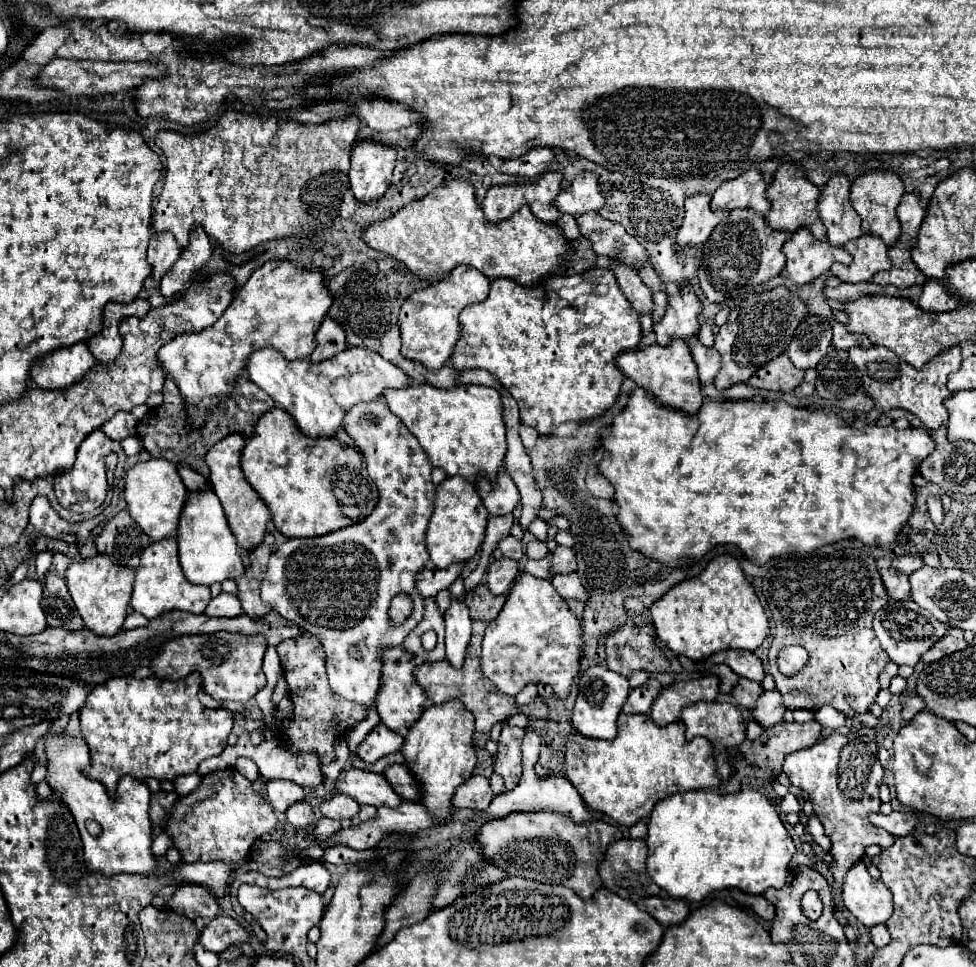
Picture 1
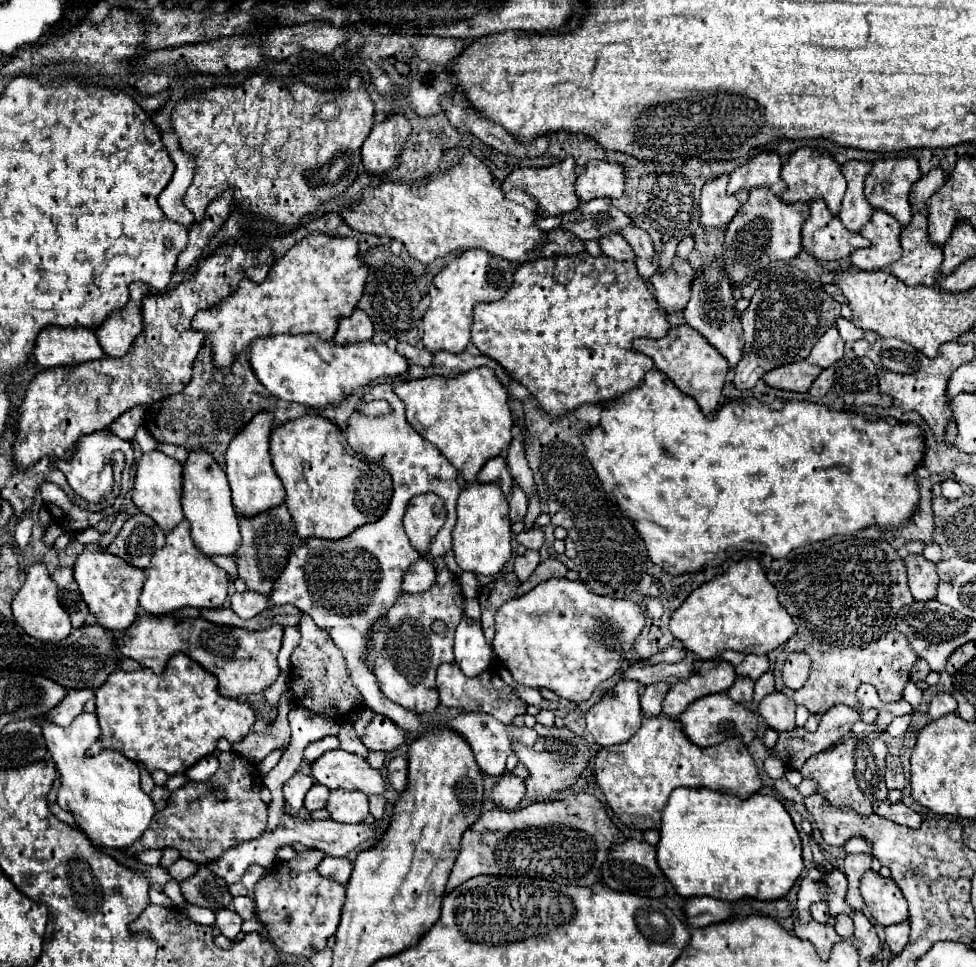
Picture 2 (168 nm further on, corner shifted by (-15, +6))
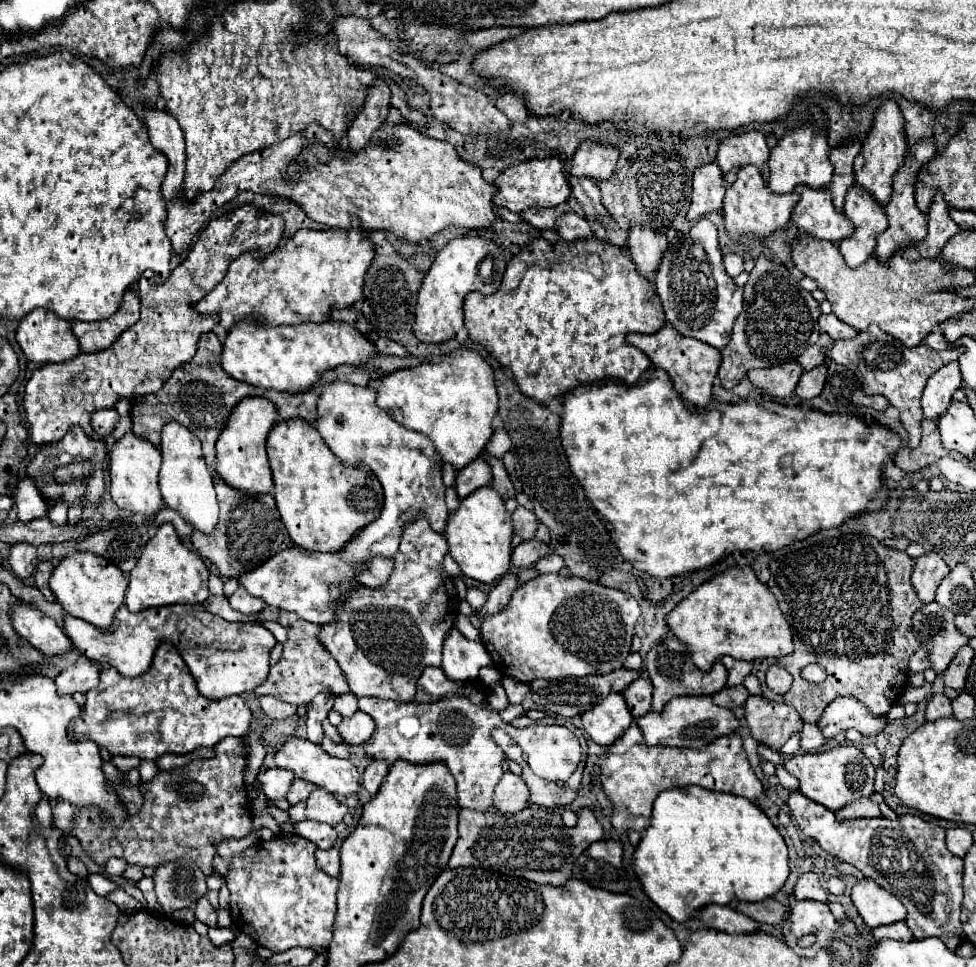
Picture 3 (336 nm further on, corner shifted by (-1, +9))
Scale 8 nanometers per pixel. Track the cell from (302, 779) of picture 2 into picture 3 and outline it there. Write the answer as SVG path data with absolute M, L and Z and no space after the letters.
M272 767L266 773L262 773L258 777L258 781L260 781L262 791L266 793L266 797L276 801L276 799L284 799L286 793L290 791L290 785L294 781L294 773L288 773L286 769Z

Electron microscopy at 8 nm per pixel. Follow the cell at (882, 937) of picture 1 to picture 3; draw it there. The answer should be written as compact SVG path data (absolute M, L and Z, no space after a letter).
M898 921L898 923L890 923L890 925L882 925L882 927L876 927L872 931L874 935L874 941L876 943L882 943L886 939L894 939L894 941L912 941L912 933L910 929L906 927L906 923Z

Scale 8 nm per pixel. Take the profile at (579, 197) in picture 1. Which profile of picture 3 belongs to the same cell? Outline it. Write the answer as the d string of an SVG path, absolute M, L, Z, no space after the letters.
M586 141L582 143L574 157L572 157L572 177L590 177L596 181L606 181L616 169L618 161L618 151L616 149L606 149L598 143Z

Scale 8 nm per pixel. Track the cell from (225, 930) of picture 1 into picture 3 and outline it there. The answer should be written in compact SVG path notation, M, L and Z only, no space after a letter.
M202 897L202 899L198 901L198 905L194 907L194 913L196 913L196 919L202 921L202 923L206 923L208 927L218 927L218 913L216 913L216 909L208 903L206 897Z

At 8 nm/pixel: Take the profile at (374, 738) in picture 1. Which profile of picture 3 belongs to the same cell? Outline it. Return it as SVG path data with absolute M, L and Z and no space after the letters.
M356 711L352 717L342 719L342 723L338 725L338 731L348 745L362 745L370 741L374 729L374 719L362 711Z

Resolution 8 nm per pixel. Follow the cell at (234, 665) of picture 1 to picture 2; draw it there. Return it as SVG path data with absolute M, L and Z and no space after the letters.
M138 614L134 624L116 638L116 648L122 656L136 660L138 664L150 668L154 674L160 674L166 668L166 662L172 654L184 652L192 660L196 660L204 670L212 672L218 680L218 692L228 698L236 698L242 694L262 692L268 688L280 674L276 656L282 646L282 626L272 624L266 630L250 632L240 628L222 630L214 622L204 618L184 618L178 620L172 614L166 616L150 616Z

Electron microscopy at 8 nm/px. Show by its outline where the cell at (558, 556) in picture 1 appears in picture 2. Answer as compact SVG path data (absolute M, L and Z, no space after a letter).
M548 558L548 560L544 560L544 562L538 564L538 568L534 570L534 574L526 582L520 582L516 596L526 594L528 590L532 590L534 586L538 586L540 582L544 582L548 578L560 578L564 574L566 574L566 566L560 560L556 560L556 558Z

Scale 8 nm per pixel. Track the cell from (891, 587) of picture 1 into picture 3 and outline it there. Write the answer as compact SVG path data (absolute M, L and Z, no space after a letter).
M926 553L918 559L914 559L912 567L912 585L918 593L918 599L922 603L932 603L936 587L940 585L942 577L948 575L948 565L938 557L936 553Z

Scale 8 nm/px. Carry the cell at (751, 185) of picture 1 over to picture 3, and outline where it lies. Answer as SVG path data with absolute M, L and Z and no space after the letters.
M748 131L742 135L732 135L724 139L718 147L716 163L722 169L722 175L726 175L732 167L744 167L754 165L760 169L762 179L768 181L768 155L770 149L766 145L766 137L760 131Z

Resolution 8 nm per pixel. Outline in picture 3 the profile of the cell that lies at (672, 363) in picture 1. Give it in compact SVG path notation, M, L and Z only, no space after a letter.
M664 325L660 331L652 333L652 335L630 333L630 335L626 335L626 341L630 345L638 347L640 351L644 351L656 367L662 367L670 375L674 389L678 391L678 395L684 401L688 401L696 407L706 407L710 403L712 381L714 381L718 367L720 367L720 351L718 349L714 349L698 339L684 337L682 333L672 329L672 325Z

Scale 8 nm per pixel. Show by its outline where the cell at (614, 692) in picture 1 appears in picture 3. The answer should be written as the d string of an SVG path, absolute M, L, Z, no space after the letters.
M610 693L594 709L582 713L582 727L598 745L612 745L632 721L634 717L630 715L622 693Z

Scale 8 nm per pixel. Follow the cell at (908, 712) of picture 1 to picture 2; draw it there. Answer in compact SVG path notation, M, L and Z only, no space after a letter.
M936 694L930 702L930 710L928 710L928 716L932 720L940 718L940 716L946 716L950 712L956 712L956 700L952 694Z

